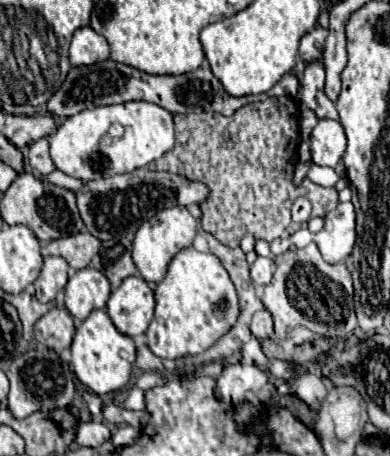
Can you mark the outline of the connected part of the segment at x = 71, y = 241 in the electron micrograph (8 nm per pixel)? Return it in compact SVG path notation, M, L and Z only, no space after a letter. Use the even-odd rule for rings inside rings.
M76 233L46 243L42 255L60 255L72 269L84 269L90 259L100 251L100 245L102 243L90 233Z

